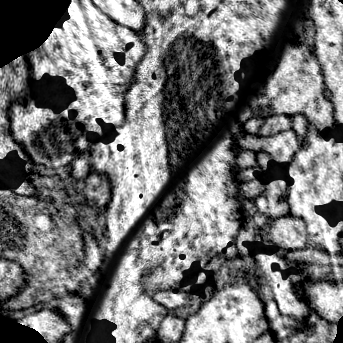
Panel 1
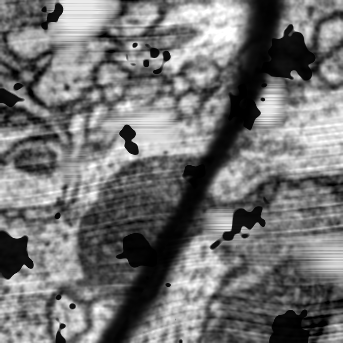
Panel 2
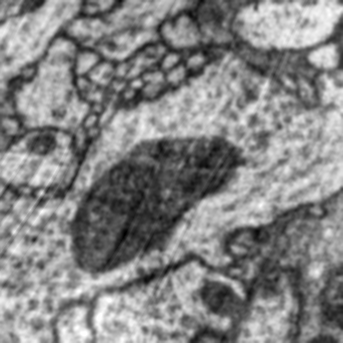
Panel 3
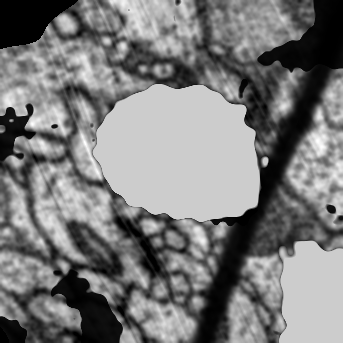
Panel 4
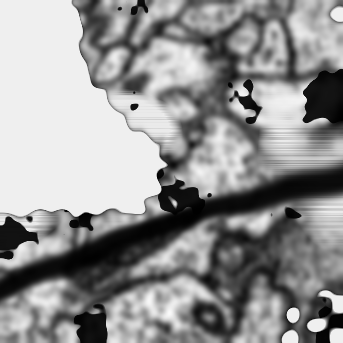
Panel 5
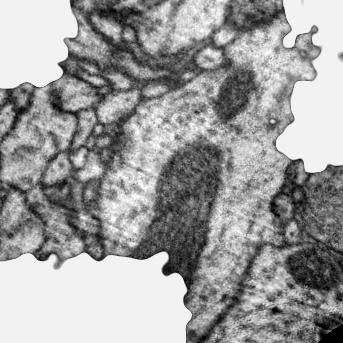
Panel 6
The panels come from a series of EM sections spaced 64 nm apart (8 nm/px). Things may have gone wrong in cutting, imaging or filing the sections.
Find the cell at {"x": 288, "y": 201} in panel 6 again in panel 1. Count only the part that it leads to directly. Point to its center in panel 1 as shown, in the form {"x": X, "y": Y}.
{"x": 97, "y": 191}

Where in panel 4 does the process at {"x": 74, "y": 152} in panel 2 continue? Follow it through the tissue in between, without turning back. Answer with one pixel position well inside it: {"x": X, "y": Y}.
{"x": 197, "y": 303}

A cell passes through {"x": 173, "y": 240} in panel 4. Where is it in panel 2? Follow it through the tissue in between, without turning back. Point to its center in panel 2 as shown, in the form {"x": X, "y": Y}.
{"x": 164, "y": 102}

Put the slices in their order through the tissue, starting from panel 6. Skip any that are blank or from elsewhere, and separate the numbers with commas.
6, 1, 3, 5, 2, 4

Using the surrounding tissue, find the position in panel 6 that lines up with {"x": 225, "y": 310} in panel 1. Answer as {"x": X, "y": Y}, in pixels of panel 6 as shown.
{"x": 171, "y": 42}

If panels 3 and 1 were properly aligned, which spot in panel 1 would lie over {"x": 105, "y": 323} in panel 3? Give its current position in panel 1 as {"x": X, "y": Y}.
{"x": 121, "y": 37}

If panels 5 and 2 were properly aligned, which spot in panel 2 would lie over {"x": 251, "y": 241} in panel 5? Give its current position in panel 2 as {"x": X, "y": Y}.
{"x": 204, "y": 216}

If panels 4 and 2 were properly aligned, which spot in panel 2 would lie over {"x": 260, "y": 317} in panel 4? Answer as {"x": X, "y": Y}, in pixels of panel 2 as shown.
{"x": 30, "y": 210}

